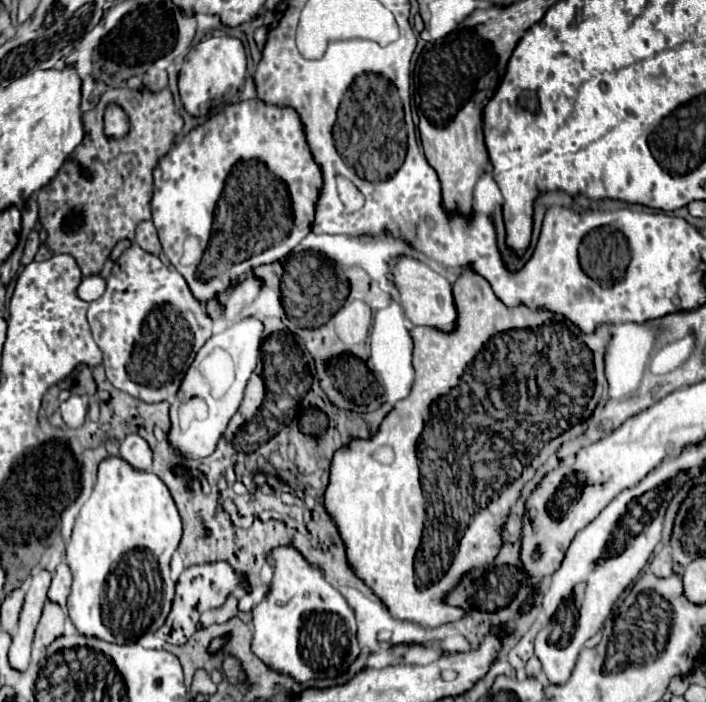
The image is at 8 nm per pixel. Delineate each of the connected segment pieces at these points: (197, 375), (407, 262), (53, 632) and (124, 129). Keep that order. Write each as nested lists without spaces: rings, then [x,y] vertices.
[[[244,318],[238,324],[226,327],[216,325],[216,334],[200,348],[192,366],[182,380],[178,400],[170,408],[172,428],[168,442],[182,458],[204,458],[216,450],[216,444],[227,428],[228,420],[238,410],[244,386],[256,368],[262,342],[262,322],[256,318]]]
[[[394,256],[390,260],[388,268],[392,274],[392,286],[400,294],[400,306],[412,324],[432,326],[432,328],[438,328],[444,332],[454,330],[456,306],[454,306],[454,298],[452,298],[452,284],[448,278],[430,270],[426,264],[422,264],[416,258],[410,258],[410,256]]]
[[[48,600],[44,604],[44,612],[42,612],[40,624],[38,624],[36,634],[34,634],[34,646],[36,648],[44,648],[50,642],[54,642],[58,636],[62,636],[62,632],[64,632],[64,618],[66,616],[64,616],[62,608],[56,602]]]
[[[110,104],[104,112],[104,134],[108,138],[124,138],[130,132],[130,122],[126,118],[126,112],[120,106]]]

